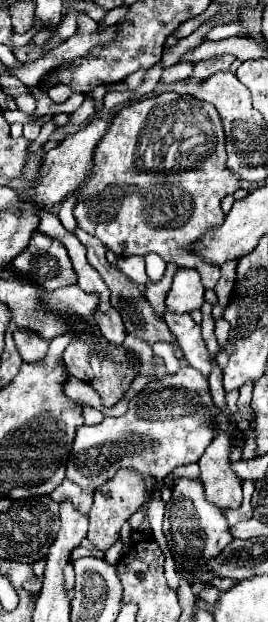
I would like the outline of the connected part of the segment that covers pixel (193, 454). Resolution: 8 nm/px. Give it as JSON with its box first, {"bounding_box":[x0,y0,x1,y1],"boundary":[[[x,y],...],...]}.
{"bounding_box":[67,366,213,490],"boundary":[[[191,366],[147,384],[143,392],[129,400],[125,416],[105,418],[101,424],[83,424],[77,428],[71,462],[67,466],[67,480],[81,488],[97,490],[125,466],[133,466],[163,480],[177,466],[197,462],[205,446],[213,440],[213,430],[201,422],[201,402],[211,402],[207,378]]]}

